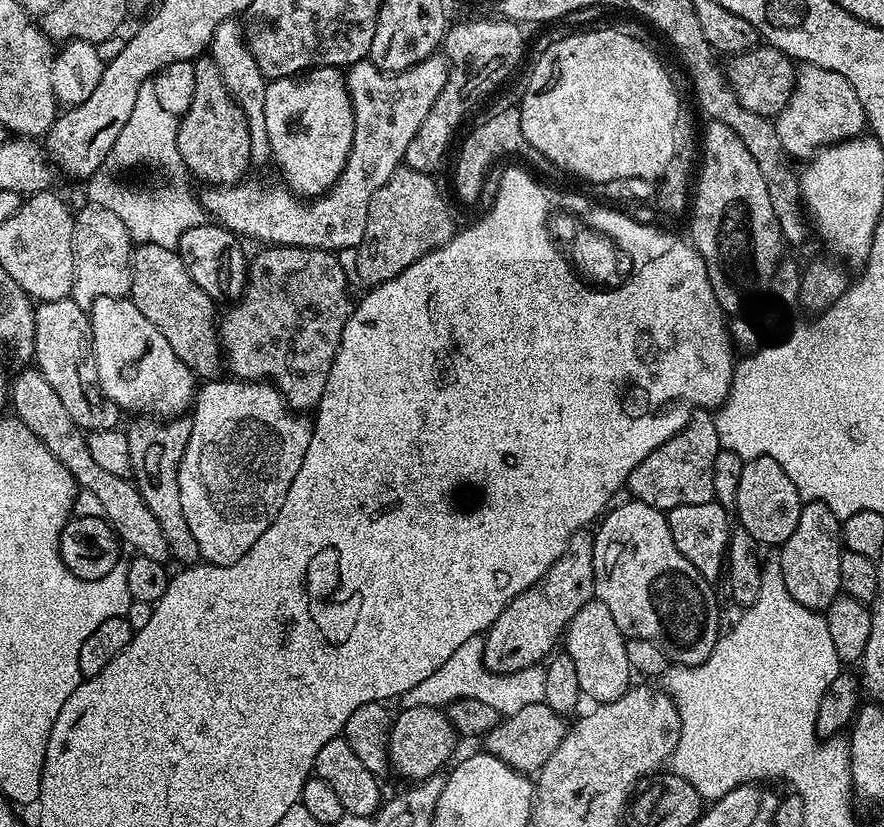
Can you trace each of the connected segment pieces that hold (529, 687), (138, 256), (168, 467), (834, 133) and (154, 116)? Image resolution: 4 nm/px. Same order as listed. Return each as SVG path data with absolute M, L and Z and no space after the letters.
M475 636L470 638L470 642L462 642L462 646L458 646L458 650L454 650L454 654L450 654L450 658L446 658L446 662L442 662L442 666L438 666L438 670L434 670L430 678L426 678L426 682L418 682L414 690L399 697L398 704L400 708L430 706L443 709L455 700L478 698L478 702L494 706L501 717L506 717L518 714L518 710L523 710L525 706L543 704L545 694L543 667L527 668L508 676L500 676L484 665L484 642L480 636Z
M136 244L132 250L130 299L146 319L162 330L162 338L170 342L170 350L174 350L174 354L178 354L181 362L197 377L216 378L221 375L217 301L212 300L194 278L190 278L179 251L153 244Z
M144 414L133 420L136 421L126 428L132 463L131 479L142 494L146 506L150 506L150 514L158 518L158 526L162 526L162 534L166 534L171 559L176 559L180 566L199 564L202 557L198 542L194 542L190 526L186 526L186 517L182 514L182 494L178 494L178 470L186 454L186 442L190 442L192 421L184 414L175 418L153 418Z
M800 64L796 69L796 89L790 102L774 117L778 142L782 142L789 157L798 156L802 161L841 140L852 140L865 131L866 121L858 94L842 74L822 70L822 66Z
M147 82L138 90L138 98L134 98L134 110L130 110L130 118L126 126L122 126L122 134L118 134L118 142L114 142L114 150L108 155L108 164L116 168L157 168L164 176L184 176L186 169L182 162L182 154L178 154L178 117L170 114L158 103L154 95L154 86Z

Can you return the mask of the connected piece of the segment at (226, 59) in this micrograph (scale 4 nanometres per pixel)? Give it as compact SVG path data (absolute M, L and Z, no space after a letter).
M233 18L222 22L218 30L214 30L214 38L210 45L212 61L218 66L218 74L226 84L226 90L238 102L238 106L246 116L246 130L250 132L250 158L252 164L269 163L272 160L270 142L266 138L266 78L258 70L258 62L254 62L254 54L244 41L244 29L239 19Z

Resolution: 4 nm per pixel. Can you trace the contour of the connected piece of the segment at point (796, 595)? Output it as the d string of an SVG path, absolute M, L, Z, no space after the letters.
M809 500L798 514L798 526L794 534L779 545L778 559L782 570L782 582L790 590L790 598L810 610L826 610L840 591L840 553L842 551L842 521L820 500Z

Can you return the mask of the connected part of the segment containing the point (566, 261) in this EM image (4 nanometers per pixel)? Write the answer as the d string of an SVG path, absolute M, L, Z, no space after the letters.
M572 194L572 206L566 210L566 216L560 216L556 222L552 222L552 252L560 256L560 264L568 268L568 276L584 288L584 292L592 292L592 296L616 296L616 292L624 292L648 264L656 264L656 259L660 257L661 252L630 252L628 244L632 240L626 240L624 244L624 258L618 256L618 244L612 244L612 236L608 230L602 234L596 230L584 214L578 212L578 194L576 194L576 206L574 206L574 194Z

